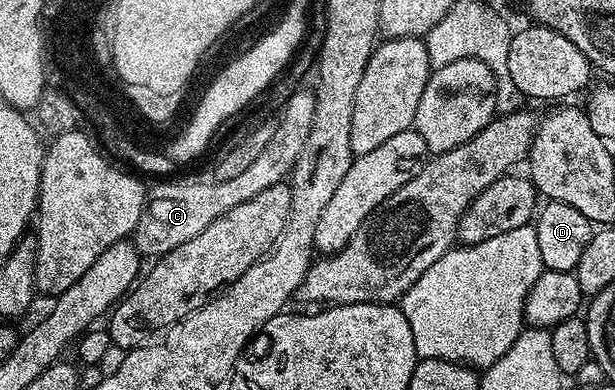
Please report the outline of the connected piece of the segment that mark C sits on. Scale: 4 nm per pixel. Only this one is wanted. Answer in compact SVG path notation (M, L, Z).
M294 91L290 98L281 104L280 111L282 116L274 123L274 132L268 145L264 145L264 150L256 156L256 161L252 161L252 165L248 165L248 169L243 169L238 176L219 183L186 179L183 183L158 183L154 188L149 188L146 207L132 236L139 255L166 255L176 249L176 245L192 241L196 233L208 229L208 225L212 225L216 217L228 213L228 209L236 209L236 205L252 201L256 193L264 193L264 189L283 182L289 176L290 170L296 165L296 157L300 157L300 149L304 149L304 141L308 141L308 129L312 129L312 117L316 113L314 91Z

